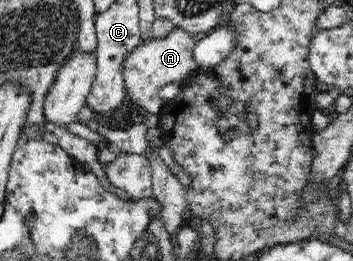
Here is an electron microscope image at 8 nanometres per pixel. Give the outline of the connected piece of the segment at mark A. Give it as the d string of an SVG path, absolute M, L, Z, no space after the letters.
M174 27L168 36L142 42L123 63L123 76L126 92L129 92L128 104L138 105L150 113L160 114L168 103L161 98L159 89L171 82L182 82L196 70L196 60L192 56L197 41L206 34L189 33L181 27Z

